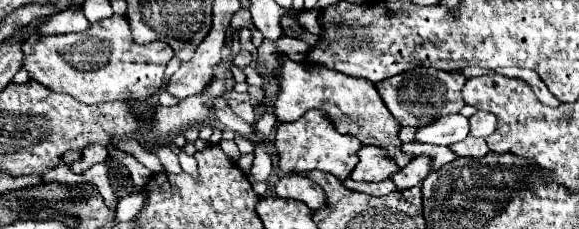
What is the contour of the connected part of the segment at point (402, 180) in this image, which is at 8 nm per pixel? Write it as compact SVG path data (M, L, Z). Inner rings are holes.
M417 156L405 168L401 168L399 172L393 172L389 180L397 186L397 190L407 190L421 184L423 178L429 174L429 168L431 168L431 160L427 156Z

